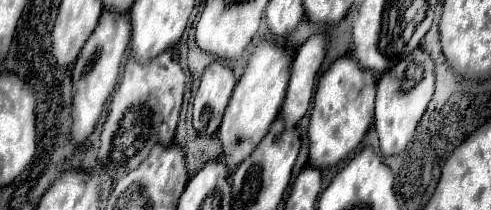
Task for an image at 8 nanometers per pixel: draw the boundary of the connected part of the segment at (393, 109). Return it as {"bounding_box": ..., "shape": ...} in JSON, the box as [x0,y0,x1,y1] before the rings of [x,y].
{"bounding_box":[374,49,434,157],"shape":[[[416,49],[408,55],[408,59],[402,59],[400,63],[396,63],[396,67],[388,69],[380,81],[378,81],[378,91],[376,91],[376,111],[374,111],[374,129],[378,133],[380,139],[380,151],[384,157],[388,155],[398,155],[406,149],[408,141],[412,139],[416,125],[420,121],[420,117],[424,115],[430,99],[434,93],[434,61],[430,59],[430,55],[424,49]]]}

